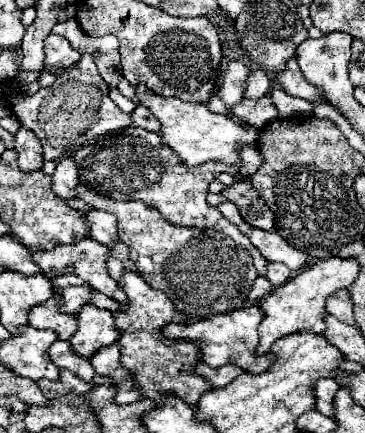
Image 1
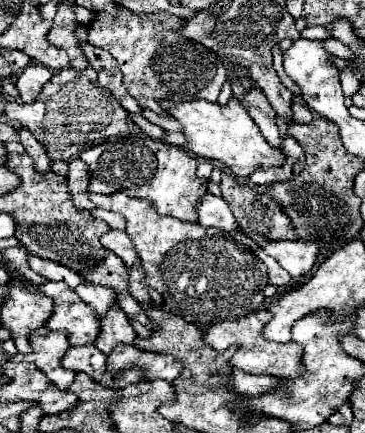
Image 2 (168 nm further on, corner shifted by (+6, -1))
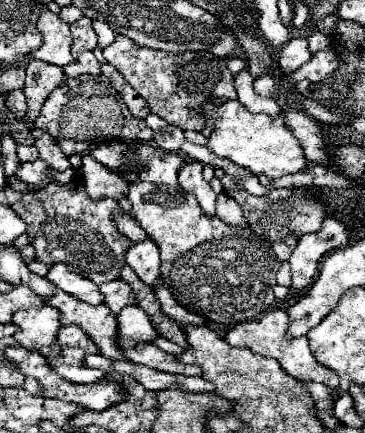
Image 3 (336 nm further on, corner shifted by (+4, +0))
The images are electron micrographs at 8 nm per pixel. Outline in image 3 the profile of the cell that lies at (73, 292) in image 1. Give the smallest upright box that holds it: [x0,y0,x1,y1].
[100,279,136,315]

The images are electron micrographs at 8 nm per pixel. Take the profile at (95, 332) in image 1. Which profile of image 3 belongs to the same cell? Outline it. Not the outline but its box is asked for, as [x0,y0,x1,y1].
[118,305,160,349]

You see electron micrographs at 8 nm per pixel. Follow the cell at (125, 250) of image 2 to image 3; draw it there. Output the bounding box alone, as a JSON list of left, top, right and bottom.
[126,239,160,287]

